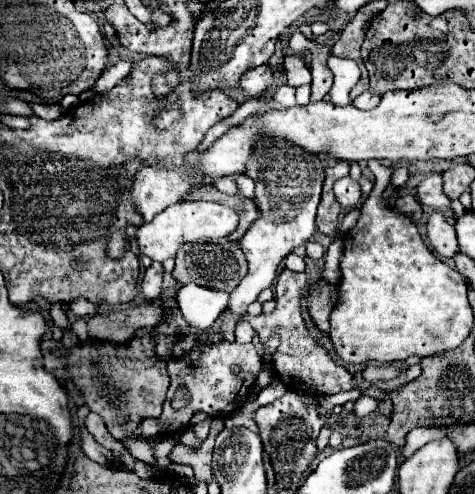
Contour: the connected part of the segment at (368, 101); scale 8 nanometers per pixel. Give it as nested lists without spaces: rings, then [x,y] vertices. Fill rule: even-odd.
[[[364,91],[364,93],[358,95],[352,103],[354,103],[358,109],[372,109],[378,101],[380,101],[378,95],[374,95],[374,93],[370,93],[370,91]]]

